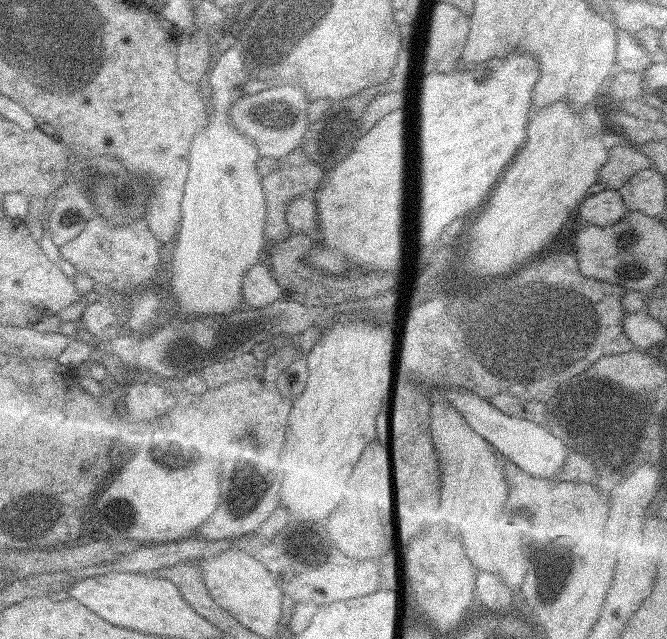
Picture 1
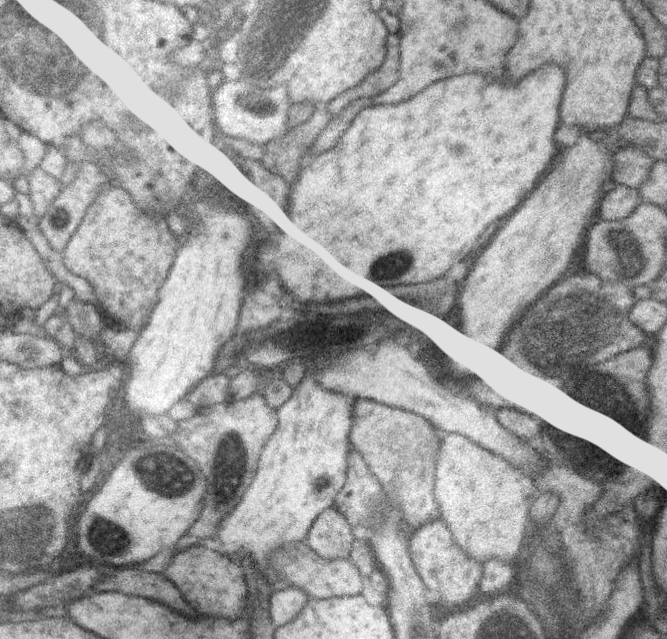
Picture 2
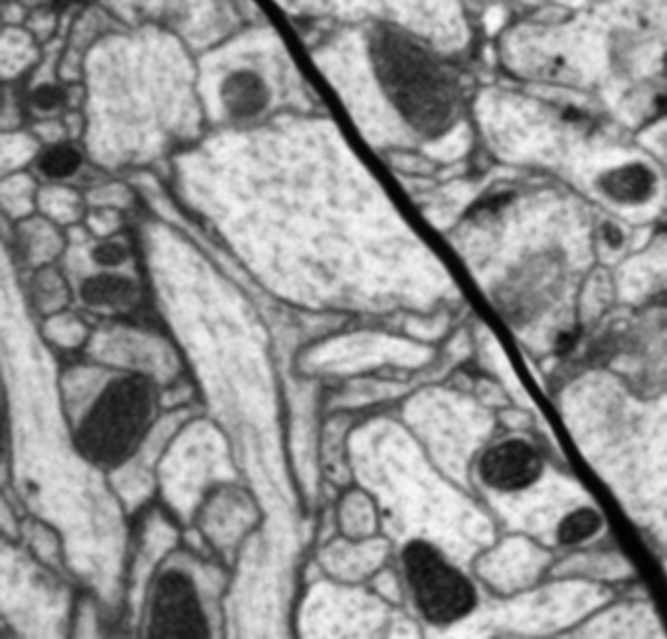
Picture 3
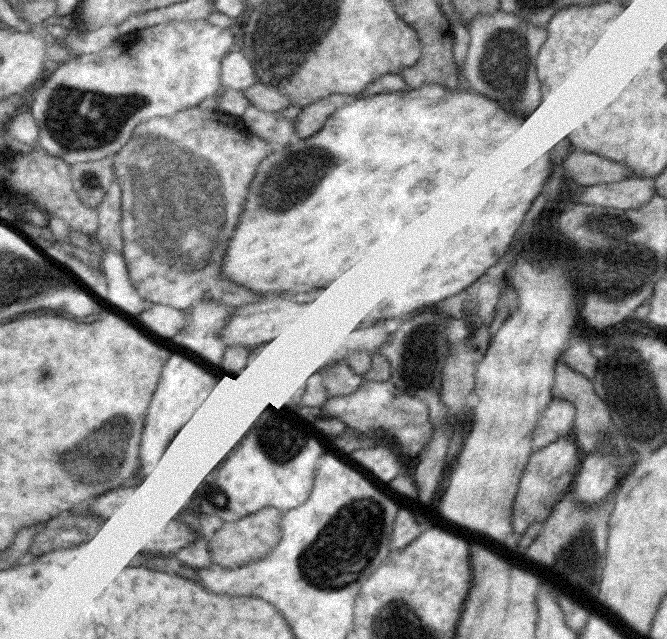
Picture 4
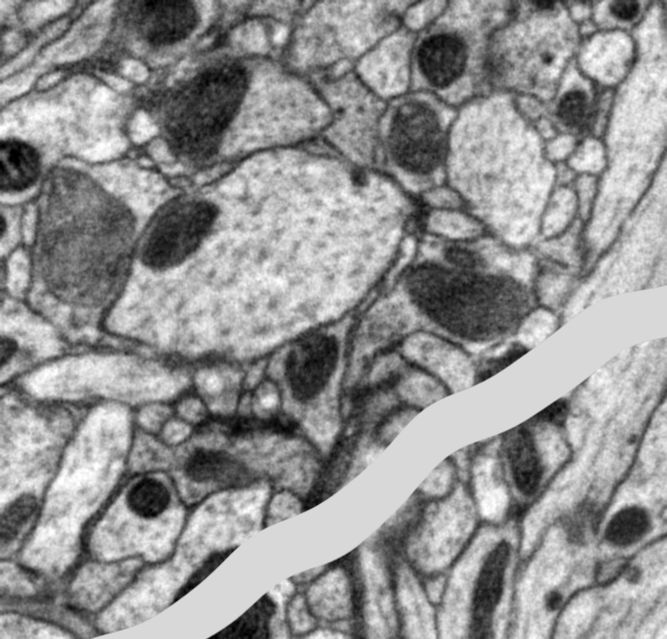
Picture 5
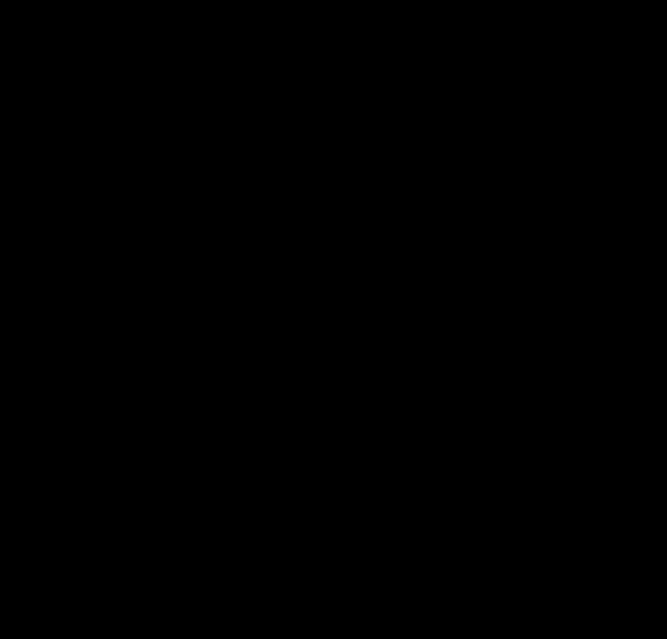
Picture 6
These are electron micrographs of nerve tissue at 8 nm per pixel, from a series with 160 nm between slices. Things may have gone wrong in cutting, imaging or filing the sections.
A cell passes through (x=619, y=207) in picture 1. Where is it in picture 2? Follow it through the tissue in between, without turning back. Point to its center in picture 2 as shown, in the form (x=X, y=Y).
(x=617, y=205)

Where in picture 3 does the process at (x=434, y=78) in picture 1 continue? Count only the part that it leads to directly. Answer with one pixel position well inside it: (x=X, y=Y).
(x=326, y=217)

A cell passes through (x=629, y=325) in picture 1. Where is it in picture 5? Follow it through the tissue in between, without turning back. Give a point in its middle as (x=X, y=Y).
(x=539, y=327)

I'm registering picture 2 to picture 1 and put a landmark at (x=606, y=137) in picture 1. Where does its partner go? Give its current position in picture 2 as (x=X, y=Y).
(x=644, y=123)

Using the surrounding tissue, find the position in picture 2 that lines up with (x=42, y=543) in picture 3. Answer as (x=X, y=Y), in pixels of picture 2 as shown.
(x=641, y=544)

